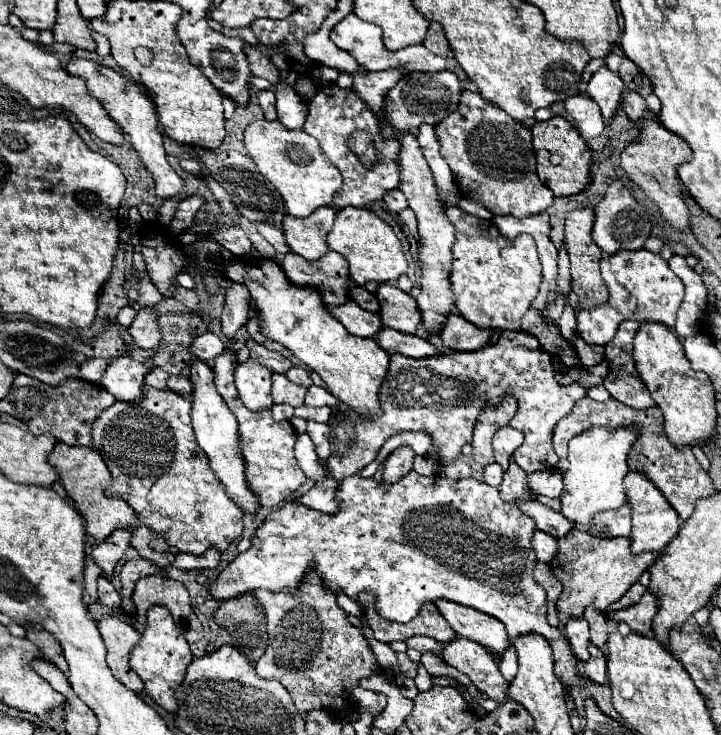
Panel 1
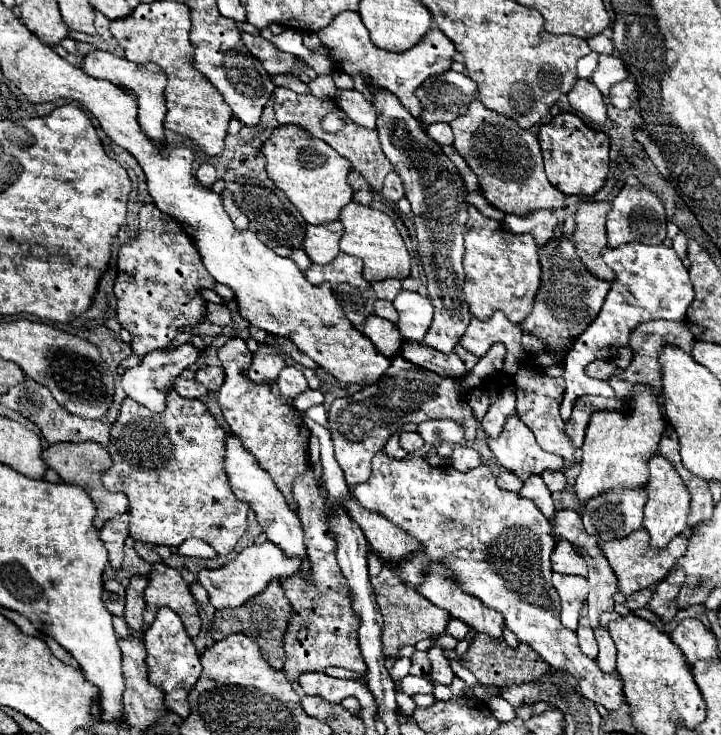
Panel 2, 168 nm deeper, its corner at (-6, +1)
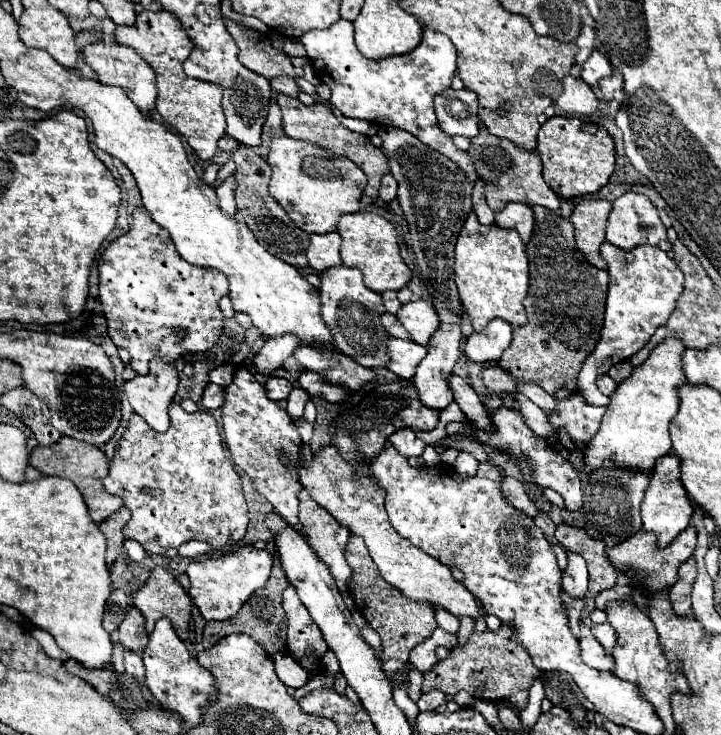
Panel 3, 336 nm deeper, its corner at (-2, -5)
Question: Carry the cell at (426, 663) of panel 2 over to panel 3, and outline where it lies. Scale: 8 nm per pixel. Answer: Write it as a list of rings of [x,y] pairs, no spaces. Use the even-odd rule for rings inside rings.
[[[503,624],[499,632],[473,632],[465,646],[455,646],[445,660],[439,660],[433,670],[423,674],[423,692],[439,688],[445,694],[455,694],[465,690],[473,698],[511,700],[519,702],[519,708],[525,708],[529,686],[541,676],[541,670],[535,668],[527,650],[515,644],[511,636],[513,630],[509,624]]]

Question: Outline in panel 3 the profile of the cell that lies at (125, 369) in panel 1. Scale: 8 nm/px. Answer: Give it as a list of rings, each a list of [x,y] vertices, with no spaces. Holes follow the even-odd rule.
[[[153,358],[149,374],[135,376],[133,380],[125,382],[125,394],[131,408],[143,416],[153,430],[165,432],[169,428],[167,408],[177,392],[177,384],[179,372],[175,364]]]

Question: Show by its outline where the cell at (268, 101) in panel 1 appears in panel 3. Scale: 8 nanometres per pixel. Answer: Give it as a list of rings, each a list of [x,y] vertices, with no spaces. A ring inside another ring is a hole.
[[[279,94],[279,96],[277,96],[277,104],[279,104],[281,114],[283,114],[283,130],[285,130],[285,134],[287,134],[289,138],[307,140],[307,142],[311,142],[311,144],[329,148],[329,150],[335,152],[337,156],[347,156],[347,158],[351,158],[351,160],[353,160],[355,164],[359,164],[359,166],[365,170],[365,174],[369,176],[369,186],[365,186],[365,196],[377,198],[381,178],[383,178],[383,174],[389,172],[389,162],[387,162],[385,154],[381,152],[381,148],[373,146],[367,136],[345,128],[345,126],[337,120],[337,116],[333,114],[333,110],[327,108],[327,106],[323,106],[323,104],[305,106],[299,98],[291,98],[291,96],[285,96],[285,94]]]

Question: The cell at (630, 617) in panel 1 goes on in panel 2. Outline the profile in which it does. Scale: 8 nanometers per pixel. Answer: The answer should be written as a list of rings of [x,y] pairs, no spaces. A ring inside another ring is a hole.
[[[677,566],[677,568],[671,570],[671,574],[665,580],[661,580],[657,584],[657,590],[655,590],[655,594],[653,594],[651,602],[649,602],[649,608],[663,622],[671,622],[677,616],[677,612],[679,612],[677,594],[679,594],[683,582],[685,582],[685,572],[683,572],[683,568]]]

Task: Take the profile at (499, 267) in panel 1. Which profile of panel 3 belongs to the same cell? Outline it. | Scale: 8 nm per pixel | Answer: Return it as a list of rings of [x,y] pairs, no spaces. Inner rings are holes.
[[[471,212],[455,244],[455,282],[463,308],[477,332],[493,318],[503,318],[513,328],[527,324],[523,300],[529,288],[529,262],[525,244],[515,230],[507,230],[497,224],[483,226],[479,224],[475,212]]]

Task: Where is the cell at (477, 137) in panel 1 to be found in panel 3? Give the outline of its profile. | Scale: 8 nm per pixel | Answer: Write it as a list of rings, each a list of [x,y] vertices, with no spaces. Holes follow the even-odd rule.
[[[479,124],[479,134],[471,140],[469,158],[475,162],[479,178],[485,182],[485,198],[493,212],[499,212],[509,202],[523,202],[529,206],[545,206],[549,210],[559,210],[561,198],[545,184],[541,176],[541,160],[537,152],[527,152],[521,146],[515,146],[511,140],[499,140],[489,134],[483,124]]]

